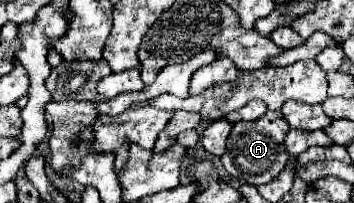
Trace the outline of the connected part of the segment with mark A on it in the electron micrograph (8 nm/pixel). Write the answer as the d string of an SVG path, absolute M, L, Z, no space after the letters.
M268 111L256 121L238 121L232 127L232 133L226 143L226 151L220 157L222 167L226 169L228 179L236 183L250 183L250 185L264 185L272 181L288 163L290 155L284 147L284 137L288 133L286 121L276 111Z

